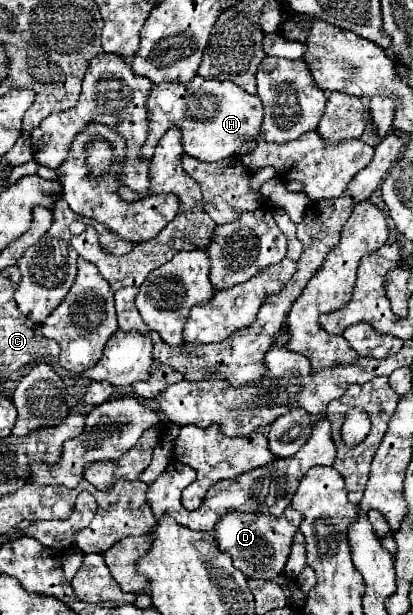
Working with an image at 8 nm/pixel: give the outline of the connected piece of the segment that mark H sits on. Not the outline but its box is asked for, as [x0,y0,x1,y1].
[143,75,263,161]

